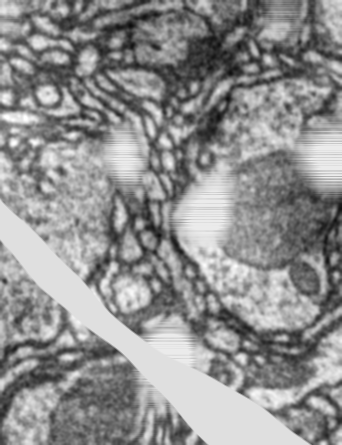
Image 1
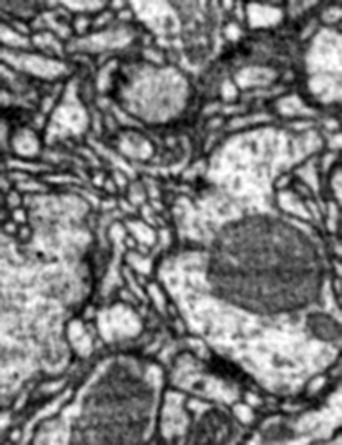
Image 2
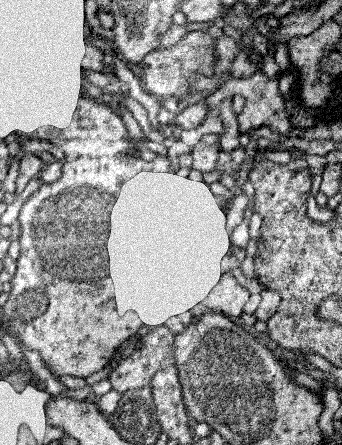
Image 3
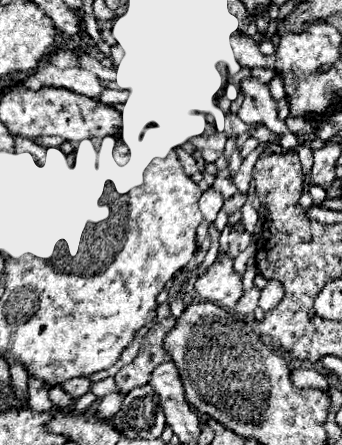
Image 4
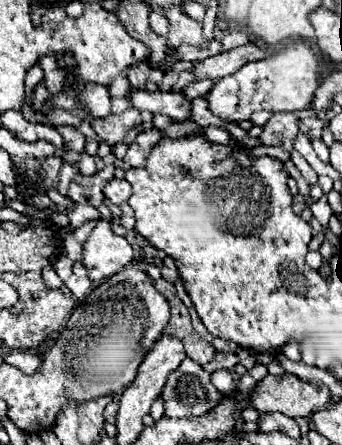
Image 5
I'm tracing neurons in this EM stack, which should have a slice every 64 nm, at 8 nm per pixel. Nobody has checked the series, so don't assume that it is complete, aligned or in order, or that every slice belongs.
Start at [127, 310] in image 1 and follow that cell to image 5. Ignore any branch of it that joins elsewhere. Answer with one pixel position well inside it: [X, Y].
[107, 252]

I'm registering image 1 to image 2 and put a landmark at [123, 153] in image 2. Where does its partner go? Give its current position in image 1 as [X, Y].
[142, 97]

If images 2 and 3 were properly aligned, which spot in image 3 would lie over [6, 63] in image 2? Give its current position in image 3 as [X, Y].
[318, 32]

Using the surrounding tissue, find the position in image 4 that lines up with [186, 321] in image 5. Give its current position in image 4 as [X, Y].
[144, 350]

